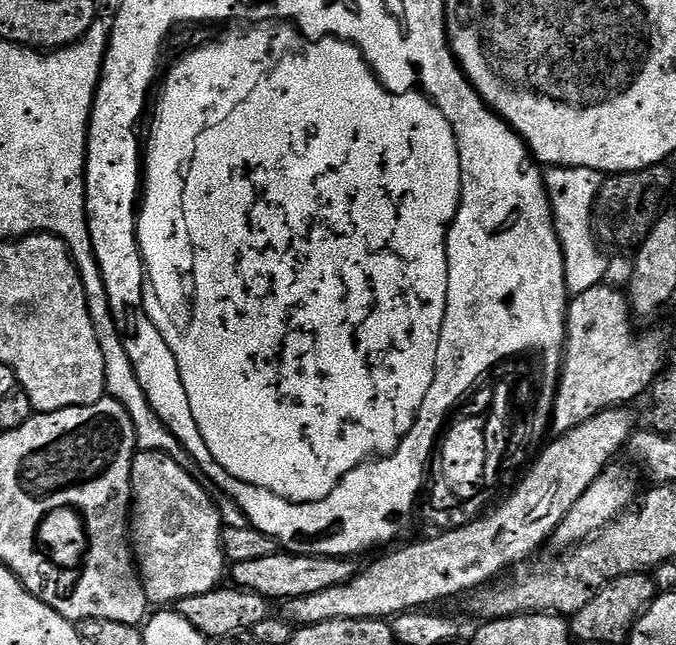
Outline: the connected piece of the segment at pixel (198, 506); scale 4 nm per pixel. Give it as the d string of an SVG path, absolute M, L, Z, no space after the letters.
M137 451L132 463L130 543L149 605L172 606L182 598L221 587L220 579L226 576L224 528L207 490L174 458L161 452Z

